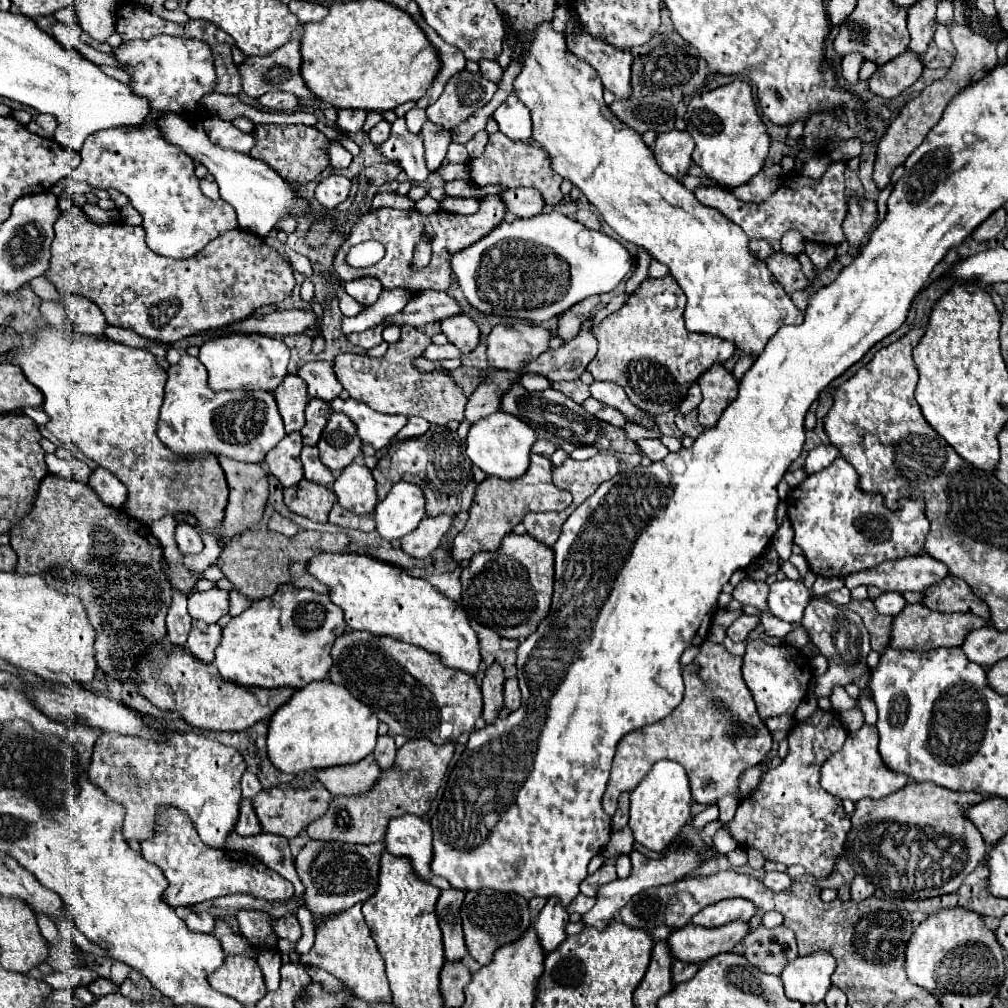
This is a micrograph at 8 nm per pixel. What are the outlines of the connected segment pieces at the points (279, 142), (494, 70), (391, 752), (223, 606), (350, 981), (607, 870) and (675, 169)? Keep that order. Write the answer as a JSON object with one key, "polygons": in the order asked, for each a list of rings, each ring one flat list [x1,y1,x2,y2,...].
{"polygons":[[[259,125,253,131,253,135,257,139,257,145,251,149,249,155,267,163,273,171,279,171,279,175,283,175,283,179,301,181,303,185,307,185,329,165,329,159,325,155,329,139,313,127,307,127,307,125]],[[481,59,479,67,481,67,481,73,483,73,483,77,491,79,493,83,499,83,499,81,501,81,503,69,499,67,499,63,497,63,497,61,491,61,491,59]],[[383,735,383,737,377,739,373,755,375,755,375,759,377,759,377,763,379,763,381,769,389,769,393,765,395,753,397,753,395,751,395,741,393,741,391,735]],[[223,589,197,591,189,597,189,615,205,623,217,623,229,611,229,593]],[[355,905,345,911,345,915,333,915,331,919,323,919,323,925,315,933,315,945,307,955,299,959,303,965,315,965,325,969,327,973,335,975,345,989,349,989,355,997,363,999,365,1003,389,1003,391,991,385,977,383,959,371,939,369,927,365,925,361,905]],[[605,863,601,869,597,869,593,875,587,877,587,883,591,887,601,887,603,883,609,883,609,881,615,881,615,879,617,879,615,865,613,863]],[[667,131,661,133,655,141,655,159,659,167,673,175,675,179,681,179,687,175,687,169,691,167,691,153,693,153,693,139,687,131]]]}

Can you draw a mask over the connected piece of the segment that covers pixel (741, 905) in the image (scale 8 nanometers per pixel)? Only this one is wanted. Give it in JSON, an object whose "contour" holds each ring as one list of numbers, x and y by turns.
{"contour":[[727,899,727,901,719,901,715,905,705,907,703,911,699,911,697,915,693,915,693,923,701,925,707,923,703,927,721,927,725,923,731,923,735,919,743,919,749,921,755,913,755,905,747,899]]}

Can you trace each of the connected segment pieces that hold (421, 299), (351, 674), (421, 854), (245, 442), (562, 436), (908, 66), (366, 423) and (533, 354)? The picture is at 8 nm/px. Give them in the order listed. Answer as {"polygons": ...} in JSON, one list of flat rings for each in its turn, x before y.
{"polygons":[[[423,291,423,295,415,295,415,299,411,299,403,307,403,311,399,311,393,317,387,317,385,325,411,323,413,327,421,327,427,323,443,321,443,319,459,315,459,313,461,313,461,305,453,297,449,297,447,293]],[[345,631,341,637,335,639,331,649,331,681,343,685,353,697,365,703,379,721,389,725,391,735,407,735,409,739,429,739,435,745,441,745,439,739,439,725,441,721,449,721,453,725,451,739,457,739,465,731,473,731,477,717,481,715,481,691,475,677,469,677,463,671,445,667,439,657,391,637,377,637,367,631]],[[401,815,391,819,385,835,387,851,393,855,401,855,411,861,415,875,419,879,439,887,449,889,451,883,445,877,433,875,431,861,433,861,433,831,427,821,415,815]],[[183,355,177,365,167,369,167,383,165,383,165,401,159,415,159,439,171,447,177,455,191,457,197,453,213,453,225,455,235,461,247,463,261,463,265,455,285,437,283,421,277,411,275,397,267,391,211,391,207,387,207,371,197,357]],[[515,383,511,387,511,391,503,397,501,411,509,411,511,415,515,415,531,425,531,429,537,433,537,443,533,447,533,453,543,455,543,457,549,457,559,447,565,449,567,453,571,453,573,449,583,447,583,445,593,445,599,451,639,453,637,443,627,439,625,431,621,427,613,427,613,425,589,415,581,405,577,405,575,401,565,397,561,391,555,391,551,387,547,391,541,391,539,395,535,395,535,393,523,391,521,383]],[[905,51,903,55,899,55,899,59,877,67,877,71,869,79,869,89,883,99,893,99,901,91,911,87,919,79,921,71,921,59,915,53]],[[333,399,331,407,333,411,341,411,349,415,357,425,357,433,361,441,373,445,377,451,387,447,387,443,391,443,391,439,407,423,407,417,403,415,383,415,355,399]],[[499,323,487,335,487,361,493,369,519,371,549,349,549,331,541,325]]]}

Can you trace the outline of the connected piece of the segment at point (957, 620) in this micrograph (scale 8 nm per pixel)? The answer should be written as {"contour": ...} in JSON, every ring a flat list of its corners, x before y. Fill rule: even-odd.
{"contour":[[921,603,905,605,905,609,893,619,891,627,891,647,895,649,911,649,911,651,929,651,937,647,953,647,961,645,965,637,979,627,989,627,989,621,979,619,973,613,935,613]]}

